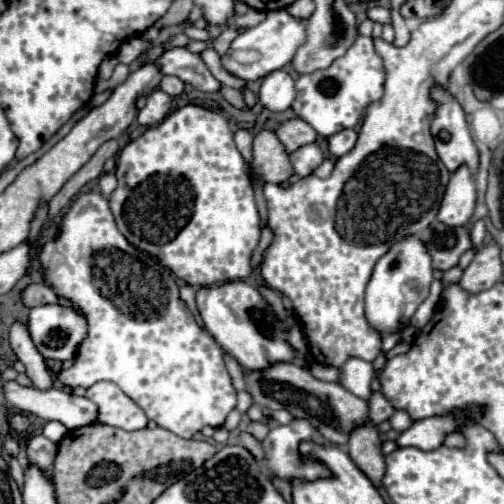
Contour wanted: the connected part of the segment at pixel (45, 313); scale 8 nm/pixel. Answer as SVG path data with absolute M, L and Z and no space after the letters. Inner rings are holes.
M45 304L29 310L29 334L41 352L43 358L55 358L55 360L75 360L81 342L87 336L87 318L83 312L77 312L75 308L67 308L61 304Z

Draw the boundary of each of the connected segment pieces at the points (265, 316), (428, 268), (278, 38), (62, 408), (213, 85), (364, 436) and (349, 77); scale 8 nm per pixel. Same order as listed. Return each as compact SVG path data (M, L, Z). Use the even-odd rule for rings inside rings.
M235 280L219 286L199 288L197 310L203 318L207 332L223 346L229 356L239 362L243 370L267 370L275 362L295 362L297 350L287 340L287 320L279 318L271 310L271 306L265 302L261 292L253 284L245 280Z
M405 236L395 242L385 256L379 258L365 292L365 314L369 324L379 332L387 334L399 328L401 322L409 320L419 304L429 296L429 286L433 280L433 264L427 246L417 236Z
M271 10L271 12L267 12L267 18L259 26L247 28L243 34L239 34L231 42L227 54L221 58L221 62L223 62L225 70L237 78L259 80L259 78L267 76L269 72L279 70L285 64L289 64L295 58L297 48L303 46L305 40L307 40L307 20L293 18L287 10Z
M5 382L3 392L11 406L45 420L57 420L69 430L95 424L97 420L97 406L89 398L67 394L63 390L23 388L17 382Z
M173 48L161 54L161 72L181 78L185 84L191 84L201 92L219 92L219 82L209 72L207 64L199 54L193 54L187 48Z
M371 422L369 426L361 426L361 430L353 430L347 452L351 460L365 472L365 476L377 488L381 488L381 480L385 476L385 454L381 452L379 432Z
M355 36L355 42L349 46L347 54L337 58L329 68L301 74L297 78L293 112L311 124L319 136L329 138L345 128L353 128L361 120L363 110L383 96L383 84L385 68L381 56L373 48L373 40L367 36Z

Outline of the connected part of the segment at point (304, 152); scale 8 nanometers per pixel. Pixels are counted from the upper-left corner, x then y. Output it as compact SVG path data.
M317 142L305 144L291 154L291 164L295 168L295 174L299 174L299 176L309 176L323 160L325 160L325 156Z

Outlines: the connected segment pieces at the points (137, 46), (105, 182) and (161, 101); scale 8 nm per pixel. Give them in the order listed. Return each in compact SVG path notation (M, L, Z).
M133 36L133 38L129 38L129 40L125 40L121 46L119 46L119 50L117 50L117 58L119 58L119 62L123 62L123 64L131 64L143 50L147 50L149 48L149 42L143 42L143 40L139 40L137 36Z
M107 172L107 174L103 174L101 178L99 178L99 192L103 194L103 196L109 196L113 190L115 190L115 186L117 186L117 178L115 178L115 174L113 172Z
M155 90L153 94L147 96L147 104L139 112L137 122L141 126L155 126L155 124L159 124L169 114L171 102L173 102L173 98L169 94L161 92L161 90Z

